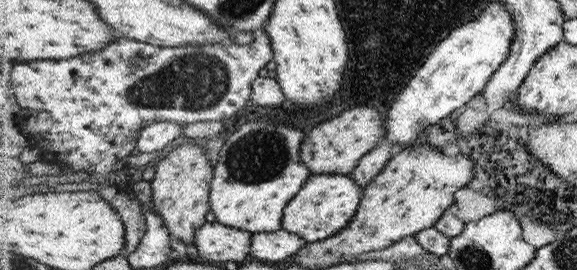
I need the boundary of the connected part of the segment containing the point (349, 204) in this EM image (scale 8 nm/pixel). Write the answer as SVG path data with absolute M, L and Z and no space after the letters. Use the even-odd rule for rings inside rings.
M311 174L298 195L284 209L282 227L310 243L326 240L354 219L363 200L363 189L349 174Z

